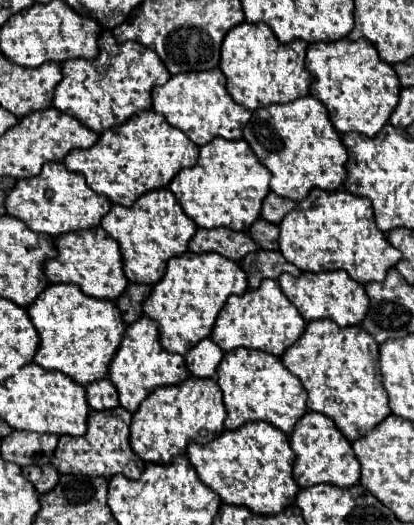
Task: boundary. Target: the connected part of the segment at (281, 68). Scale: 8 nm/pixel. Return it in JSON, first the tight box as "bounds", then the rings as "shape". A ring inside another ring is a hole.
{"bounds":[219,21,311,111],"shape":[[[243,21],[223,39],[219,69],[227,77],[227,91],[233,99],[245,109],[255,111],[273,103],[289,103],[309,93],[311,75],[305,69],[305,51],[305,41],[291,41],[283,45],[265,23]]]}

